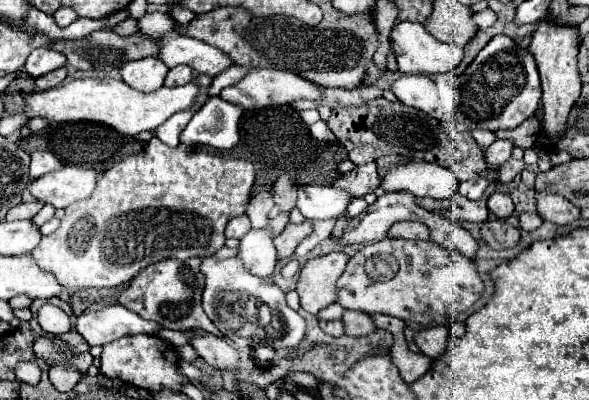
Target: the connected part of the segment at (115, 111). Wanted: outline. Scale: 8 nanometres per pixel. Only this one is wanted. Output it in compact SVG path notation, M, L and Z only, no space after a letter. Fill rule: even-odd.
M73 79L61 87L53 87L39 93L29 93L23 97L23 113L33 117L43 117L49 123L75 123L75 121L95 121L105 123L119 131L121 135L137 135L141 131L155 131L171 115L181 109L189 109L199 93L195 81L181 87L161 87L151 93L141 93L123 83L121 79Z

